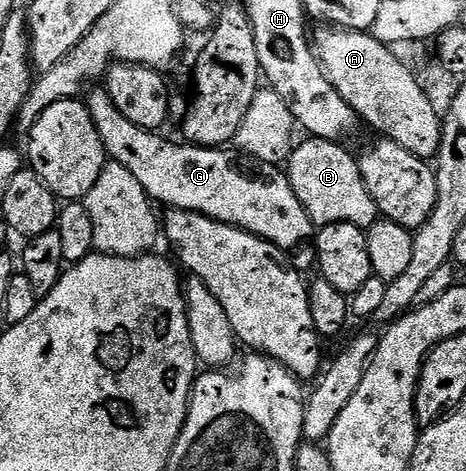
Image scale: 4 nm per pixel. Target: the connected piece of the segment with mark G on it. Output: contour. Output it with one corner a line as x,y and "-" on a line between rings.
96,88
100,89
87,94
86,104
94,127
98,127
104,152
142,183
153,202
160,204
161,201
168,209
201,213
215,221
245,229
280,251
296,249
303,241
313,240
310,215
306,207
298,203
298,195
294,195
294,187
290,187
283,168
255,161
232,147
175,145
172,141
163,141
159,132
130,123
130,119
114,107
114,99
110,99
107,88

